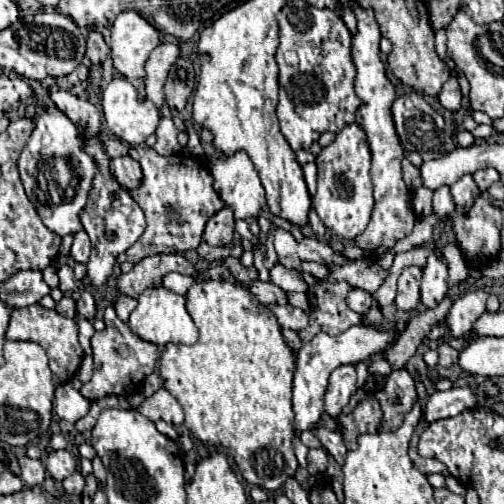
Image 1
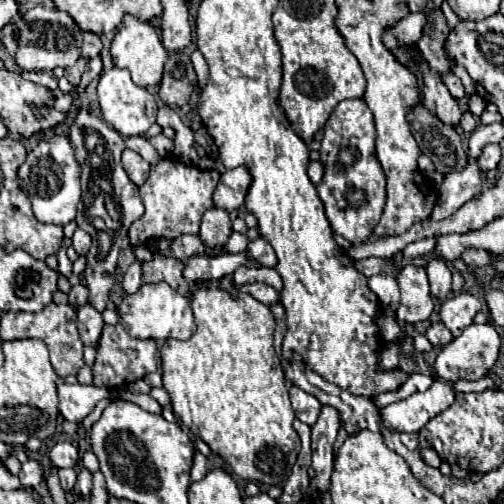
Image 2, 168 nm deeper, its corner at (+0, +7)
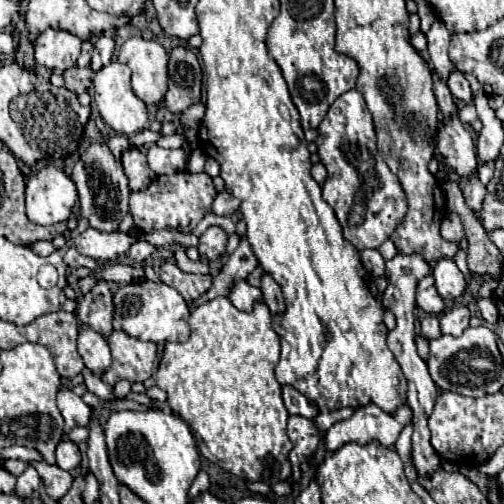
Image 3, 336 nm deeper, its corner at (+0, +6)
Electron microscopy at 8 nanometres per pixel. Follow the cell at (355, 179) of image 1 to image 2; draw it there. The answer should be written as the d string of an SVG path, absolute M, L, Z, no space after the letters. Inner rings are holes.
M351 98L351 100L343 100L335 106L335 110L331 112L327 124L325 124L325 136L321 140L321 164L325 166L325 176L323 180L317 184L317 192L319 198L325 204L325 214L331 222L331 228L335 234L341 234L345 240L349 240L351 244L361 244L367 242L369 236L375 232L375 224L379 222L379 216L383 214L385 208L385 176L383 176L383 168L375 156L375 124L373 124L373 114L367 108L367 104L361 98ZM355 192L363 194L361 202L353 202L351 196Z

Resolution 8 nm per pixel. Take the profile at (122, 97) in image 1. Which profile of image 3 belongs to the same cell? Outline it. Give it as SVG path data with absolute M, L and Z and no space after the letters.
M113 61L113 63L105 65L103 69L99 69L95 73L93 85L95 85L95 101L97 101L97 107L99 107L99 113L109 127L113 127L115 131L119 131L123 135L133 135L133 133L139 133L139 131L145 129L149 109L133 93L133 89L131 89L131 69L127 65L119 63L119 61Z

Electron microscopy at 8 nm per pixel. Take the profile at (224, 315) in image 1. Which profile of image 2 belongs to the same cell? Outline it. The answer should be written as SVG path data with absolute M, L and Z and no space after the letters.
M223 288L197 290L191 308L197 332L185 342L167 340L161 348L163 388L171 396L173 412L179 416L181 424L219 454L239 478L257 480L269 486L285 482L299 454L299 436L291 426L295 412L289 402L279 356L273 348L275 320L271 310L251 294L241 292L239 298L231 298Z

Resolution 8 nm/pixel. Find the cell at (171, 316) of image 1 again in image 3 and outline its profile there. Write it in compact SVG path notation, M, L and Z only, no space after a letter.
M139 281L119 287L113 297L115 319L121 323L121 329L141 341L167 343L167 341L187 341L189 339L189 307L177 289L163 283Z

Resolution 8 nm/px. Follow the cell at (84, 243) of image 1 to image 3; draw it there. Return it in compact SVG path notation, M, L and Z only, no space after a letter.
M87 229L83 233L75 235L75 249L87 257L93 257L97 261L103 259L115 259L123 257L131 245L137 241L135 235L125 235L125 233L99 233L95 229Z

